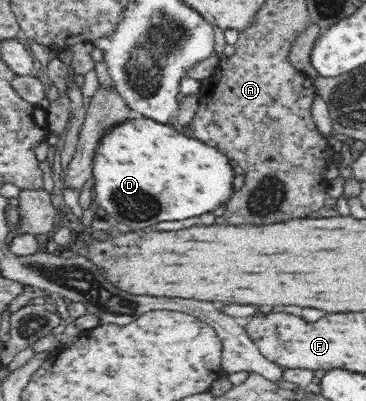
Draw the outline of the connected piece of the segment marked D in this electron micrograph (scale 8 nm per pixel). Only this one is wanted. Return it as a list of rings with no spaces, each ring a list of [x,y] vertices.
[[[148,118],[129,119],[111,127],[98,142],[93,159],[94,201],[130,229],[144,229],[166,219],[178,221],[202,215],[221,203],[226,204],[232,195],[236,195],[232,191],[232,181],[236,176],[232,170],[230,159],[202,140],[178,133],[168,124]]]

